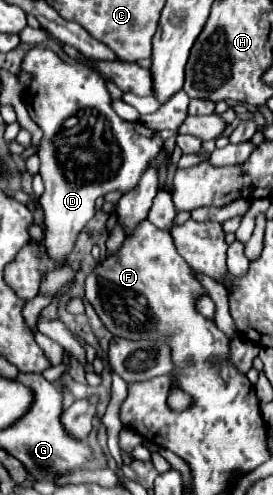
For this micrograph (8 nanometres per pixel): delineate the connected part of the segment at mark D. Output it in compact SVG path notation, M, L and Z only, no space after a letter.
M40 44L28 50L20 64L20 70L32 76L32 82L24 92L24 106L30 118L44 132L38 150L40 176L46 188L40 198L40 206L44 210L44 246L52 262L64 264L68 260L68 254L74 250L78 234L94 216L96 198L114 190L122 194L134 190L144 172L150 168L152 160L162 150L162 138L140 122L132 124L122 120L110 106L110 94L104 86L104 78L80 62L68 64L56 52Z

